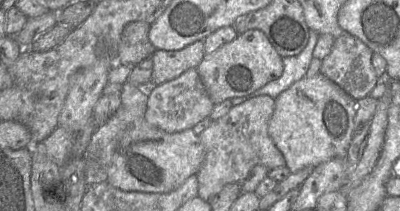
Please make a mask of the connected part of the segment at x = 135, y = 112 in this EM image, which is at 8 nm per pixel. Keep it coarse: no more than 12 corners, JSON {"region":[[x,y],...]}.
{"region":[[129,81],[132,121],[107,182],[167,193],[197,174],[205,151],[193,128],[168,133],[145,119],[148,96]]}

